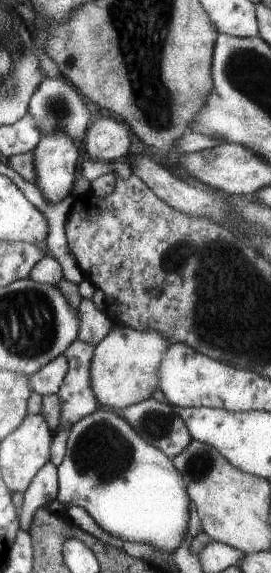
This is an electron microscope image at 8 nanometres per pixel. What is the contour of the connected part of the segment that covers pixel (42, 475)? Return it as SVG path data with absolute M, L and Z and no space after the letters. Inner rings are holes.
M45 462L31 479L23 492L23 502L21 502L18 528L27 531L31 516L37 508L43 504L49 504L56 499L57 494L57 467L52 462Z

